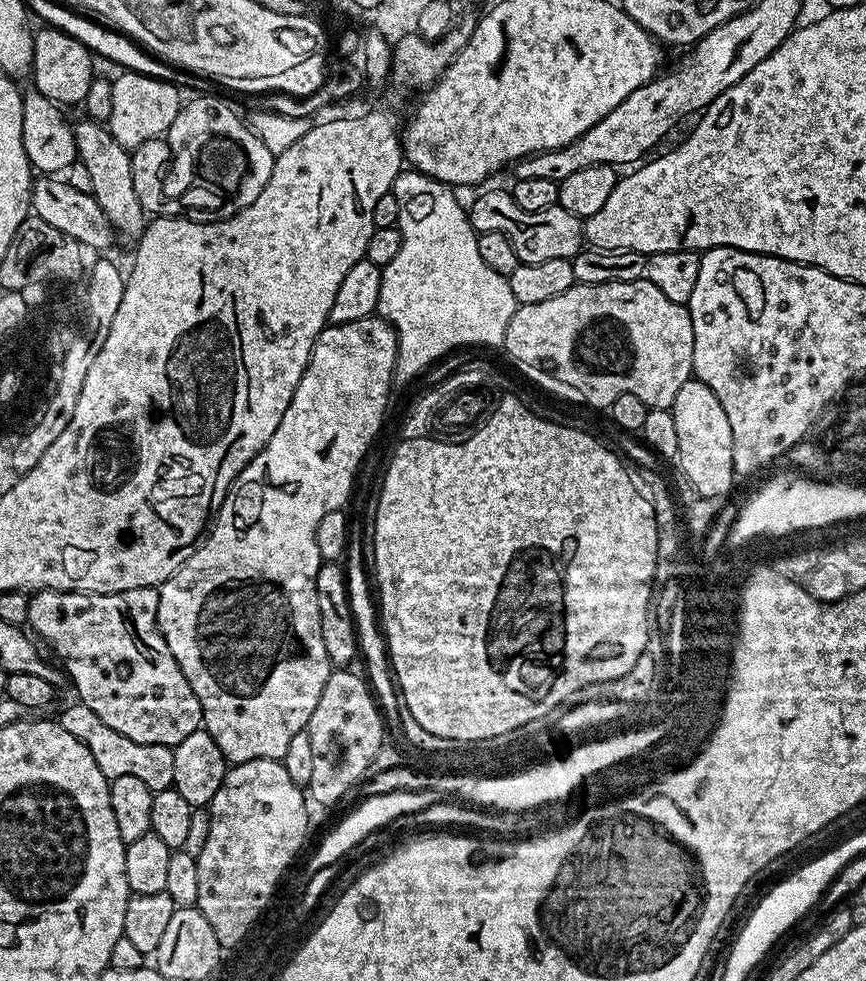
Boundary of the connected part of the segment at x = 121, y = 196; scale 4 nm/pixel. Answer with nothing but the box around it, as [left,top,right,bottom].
[74,118,146,246]

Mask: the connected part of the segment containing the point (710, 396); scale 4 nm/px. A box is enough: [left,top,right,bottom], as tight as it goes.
[670,378,734,497]

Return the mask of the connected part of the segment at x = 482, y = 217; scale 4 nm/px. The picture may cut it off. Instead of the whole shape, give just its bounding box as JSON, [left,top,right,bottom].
[468,188,585,264]

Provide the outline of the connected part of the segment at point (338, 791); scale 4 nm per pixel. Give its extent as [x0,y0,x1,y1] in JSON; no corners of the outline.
[306,670,386,804]

